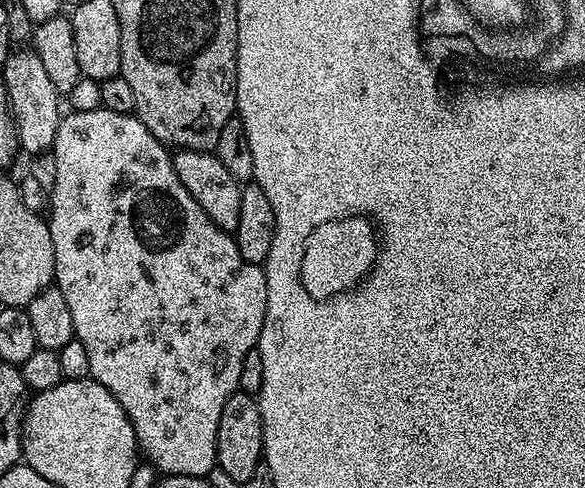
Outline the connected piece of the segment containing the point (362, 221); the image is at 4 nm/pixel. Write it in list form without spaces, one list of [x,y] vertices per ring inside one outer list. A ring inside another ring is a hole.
[[[348,216],[324,222],[310,233],[306,252],[302,257],[303,284],[317,301],[330,299],[353,290],[375,266],[379,256],[379,242],[375,226],[365,216]]]

